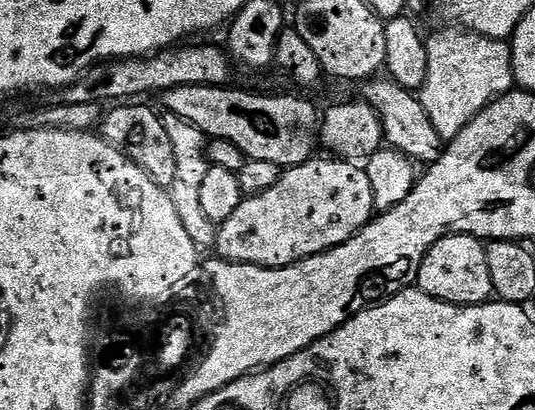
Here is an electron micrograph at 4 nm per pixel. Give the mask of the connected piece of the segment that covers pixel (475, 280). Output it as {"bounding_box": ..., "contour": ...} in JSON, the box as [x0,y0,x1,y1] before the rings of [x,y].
{"bounding_box":[415,234,494,306],"contour":[[[448,234],[446,238],[439,239],[439,241],[437,241],[437,243],[435,243],[435,245],[423,256],[421,266],[417,270],[417,280],[415,283],[416,289],[427,292],[427,296],[438,298],[444,302],[450,302],[456,306],[478,306],[479,304],[490,301],[490,299],[494,297],[494,293],[493,285],[491,284],[491,272],[487,269],[487,252],[485,251],[485,248],[486,243],[482,241],[482,239],[471,236],[470,234]]]}

